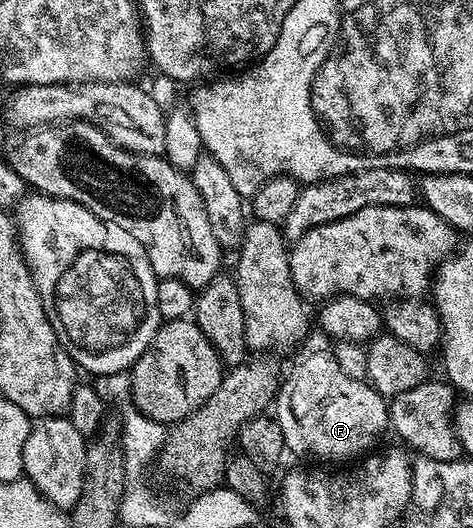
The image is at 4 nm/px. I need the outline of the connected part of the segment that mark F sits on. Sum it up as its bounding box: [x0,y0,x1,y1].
[274,347,391,461]

